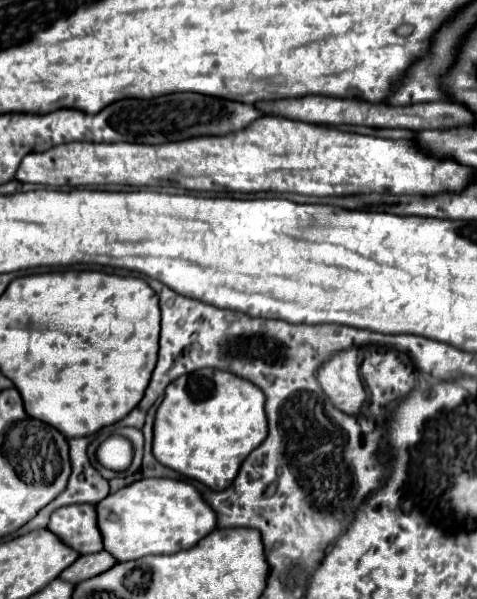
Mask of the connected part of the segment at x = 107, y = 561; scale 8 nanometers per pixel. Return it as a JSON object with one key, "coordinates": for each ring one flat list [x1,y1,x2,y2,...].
{"coordinates":[[108,551,80,555,78,561,72,563,66,571,62,571,60,577,70,581,70,583,80,583,80,581,86,581,86,579,92,579,92,577,100,575,102,571,112,569,116,563,118,561]]}

